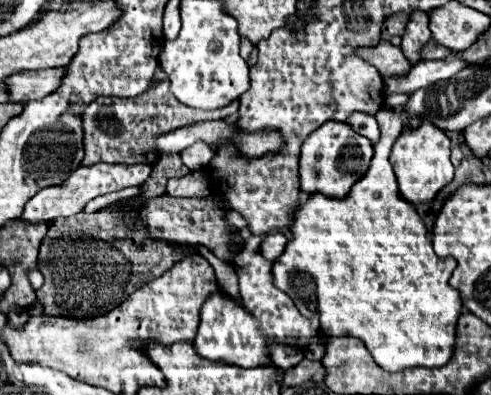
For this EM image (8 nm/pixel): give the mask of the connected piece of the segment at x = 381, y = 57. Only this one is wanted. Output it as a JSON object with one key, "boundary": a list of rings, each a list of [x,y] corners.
{"boundary":[[[381,40],[379,46],[375,46],[375,48],[361,50],[359,56],[363,56],[369,64],[373,64],[383,78],[401,76],[401,74],[409,72],[409,60],[403,56],[401,48],[393,46],[387,40]]]}

